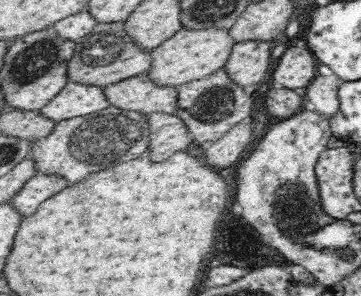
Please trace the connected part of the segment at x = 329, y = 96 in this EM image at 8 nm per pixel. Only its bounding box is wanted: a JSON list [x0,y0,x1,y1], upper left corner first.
[303,75,344,120]

